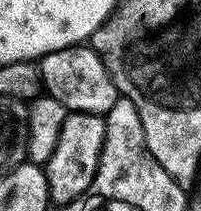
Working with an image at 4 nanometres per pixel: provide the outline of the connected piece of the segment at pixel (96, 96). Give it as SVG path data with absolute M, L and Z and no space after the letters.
M89 45L50 51L48 55L38 60L37 66L44 92L61 101L61 105L65 105L68 112L88 111L94 115L106 116L107 111L113 109L115 102L121 97L101 57Z

